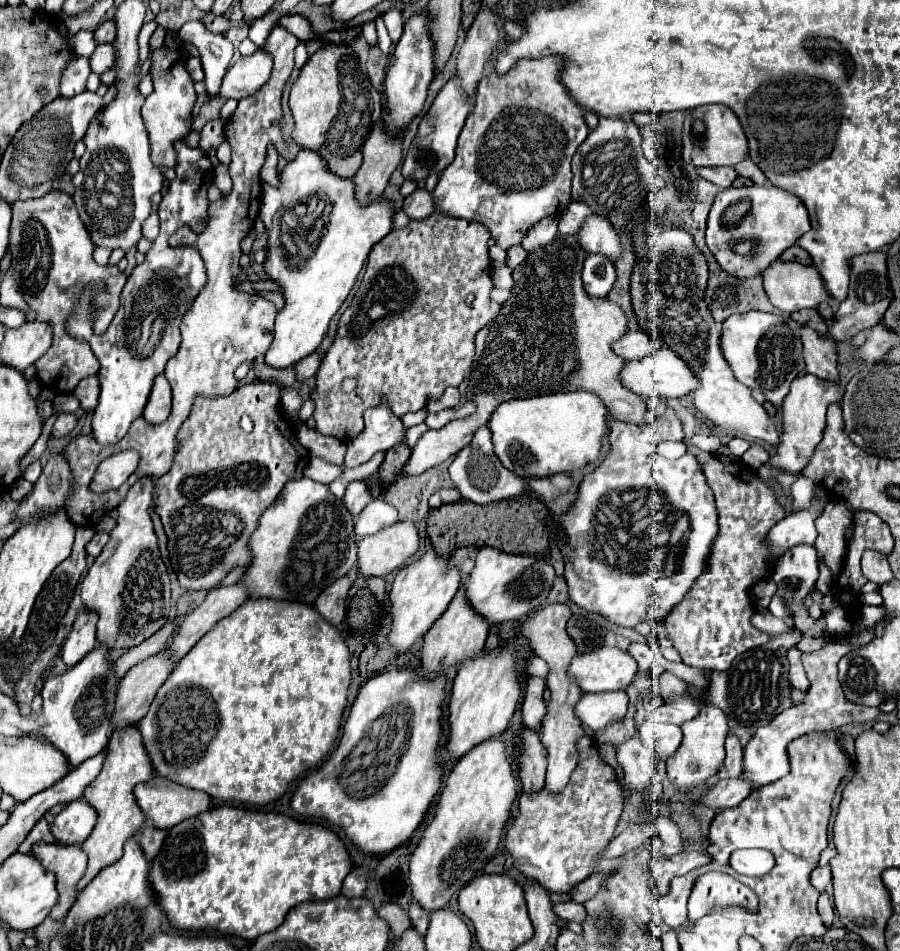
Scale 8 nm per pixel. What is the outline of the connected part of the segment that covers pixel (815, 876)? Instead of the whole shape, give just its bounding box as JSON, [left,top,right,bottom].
[810,866,832,892]

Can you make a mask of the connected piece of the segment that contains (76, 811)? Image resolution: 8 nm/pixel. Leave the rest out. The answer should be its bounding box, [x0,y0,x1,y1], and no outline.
[50,798,98,846]

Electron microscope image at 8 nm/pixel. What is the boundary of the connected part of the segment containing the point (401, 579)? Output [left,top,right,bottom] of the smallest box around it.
[388,552,460,654]

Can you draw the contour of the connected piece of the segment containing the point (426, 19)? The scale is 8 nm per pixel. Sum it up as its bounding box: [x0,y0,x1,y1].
[384,10,434,132]

